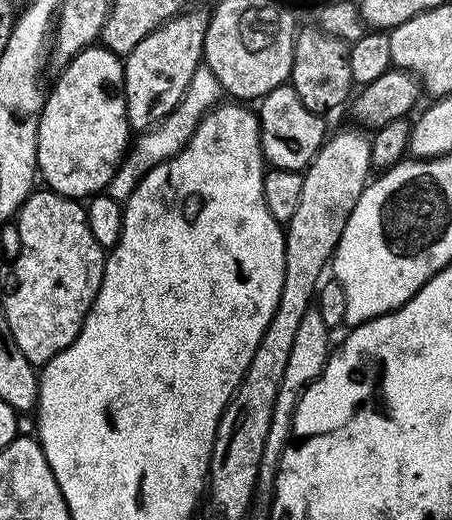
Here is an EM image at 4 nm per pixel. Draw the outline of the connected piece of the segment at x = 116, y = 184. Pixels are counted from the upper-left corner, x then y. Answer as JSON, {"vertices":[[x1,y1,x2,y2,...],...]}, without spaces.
{"vertices":[[204,64,199,68,195,68,195,76,191,76,191,84,187,84,187,92,183,92,183,100,179,100,175,112,168,114,153,129,136,135,135,141,130,145,125,159,121,161,121,166,115,172,112,180,109,181,107,193,116,202,125,203,131,196,131,192,141,183,143,176,147,176,147,172,151,172,151,168,155,168,160,162,173,158,189,143,198,124,218,106,222,98,223,91,215,72,211,72,211,68]]}

